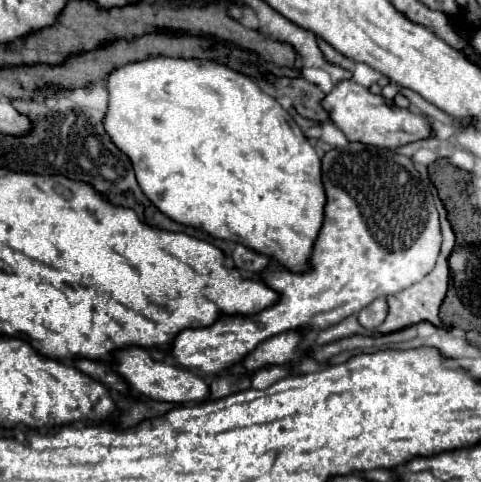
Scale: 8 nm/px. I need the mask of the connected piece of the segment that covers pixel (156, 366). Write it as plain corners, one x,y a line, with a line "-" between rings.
142,347
122,349
122,351
114,353
114,359
116,359
116,369
124,375
128,385
148,399
170,401
170,403
190,403
190,401
200,403
208,397
208,385
200,377
196,377
194,373
190,373
182,367
154,359
154,355

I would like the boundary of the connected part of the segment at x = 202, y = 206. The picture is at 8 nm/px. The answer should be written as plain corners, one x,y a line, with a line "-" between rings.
154,57
154,59
144,59
138,63
128,63
116,71
110,73
106,79
106,89
110,93
108,101
108,113
104,119
106,133
110,139
116,143
118,149
126,151
130,155
130,161
134,163
134,173
140,177
140,187
144,195
170,219
182,225
190,225
196,229
204,229
212,237
220,237
224,241
234,241
240,243
248,249
254,249
256,253
262,253
270,259
274,259
278,265
286,267
288,271
302,273
310,269
310,251
314,247
314,241
318,239
318,231
322,229
322,219
324,219
324,207
326,207
326,191
322,185
322,165
320,157
316,155
314,143
302,133
302,129
296,125
296,121
290,117
288,111
280,107
280,103
264,93
256,81
250,77
220,65
216,61
206,61
206,59
172,59
172,57

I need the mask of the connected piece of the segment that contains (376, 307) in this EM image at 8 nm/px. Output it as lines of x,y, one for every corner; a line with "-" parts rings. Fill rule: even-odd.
376,299
374,303
370,303
368,307
364,307
358,313
358,321
366,329
376,329
378,325
384,323
386,315
388,315
388,303
386,303
386,299

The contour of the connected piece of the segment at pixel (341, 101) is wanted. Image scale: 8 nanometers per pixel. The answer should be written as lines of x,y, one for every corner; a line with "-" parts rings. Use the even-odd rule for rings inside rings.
354,81
338,83
322,101
322,107
330,113
334,125
350,139
360,141
374,147
402,147
420,139
428,139
432,135
432,125
424,115
412,113
408,108
409,101
402,94
397,94
392,101
370,93
366,87

